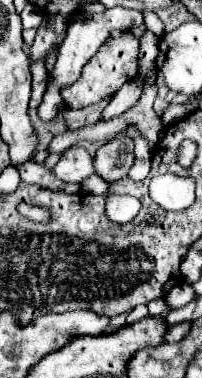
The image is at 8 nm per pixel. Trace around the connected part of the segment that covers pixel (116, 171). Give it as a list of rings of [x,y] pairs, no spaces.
[[[116,136],[98,148],[94,164],[98,176],[110,184],[124,178],[134,164],[134,140],[130,136]]]

